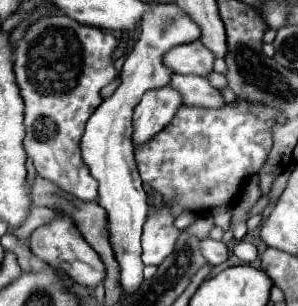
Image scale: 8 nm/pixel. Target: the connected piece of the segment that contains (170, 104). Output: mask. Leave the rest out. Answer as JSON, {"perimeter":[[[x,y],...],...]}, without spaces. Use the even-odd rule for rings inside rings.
{"perimeter":[[[169,86],[145,92],[133,114],[133,146],[143,146],[161,132],[173,120],[179,106],[181,94]]]}

